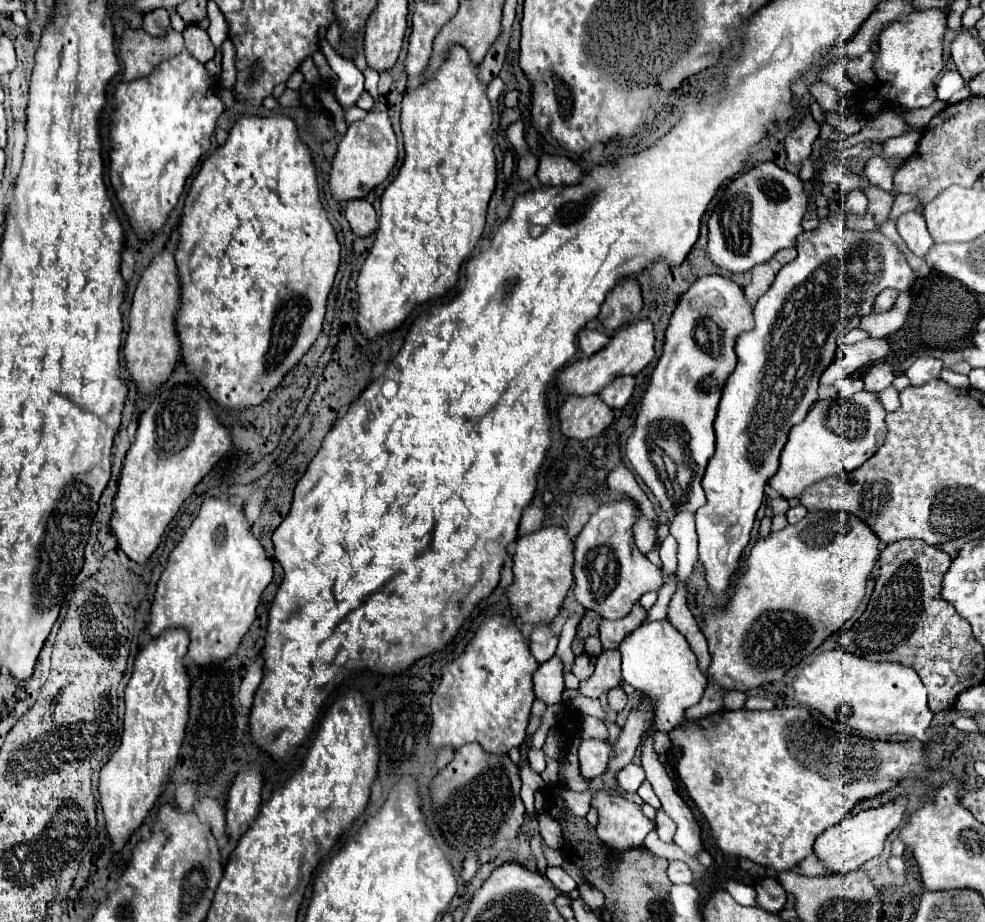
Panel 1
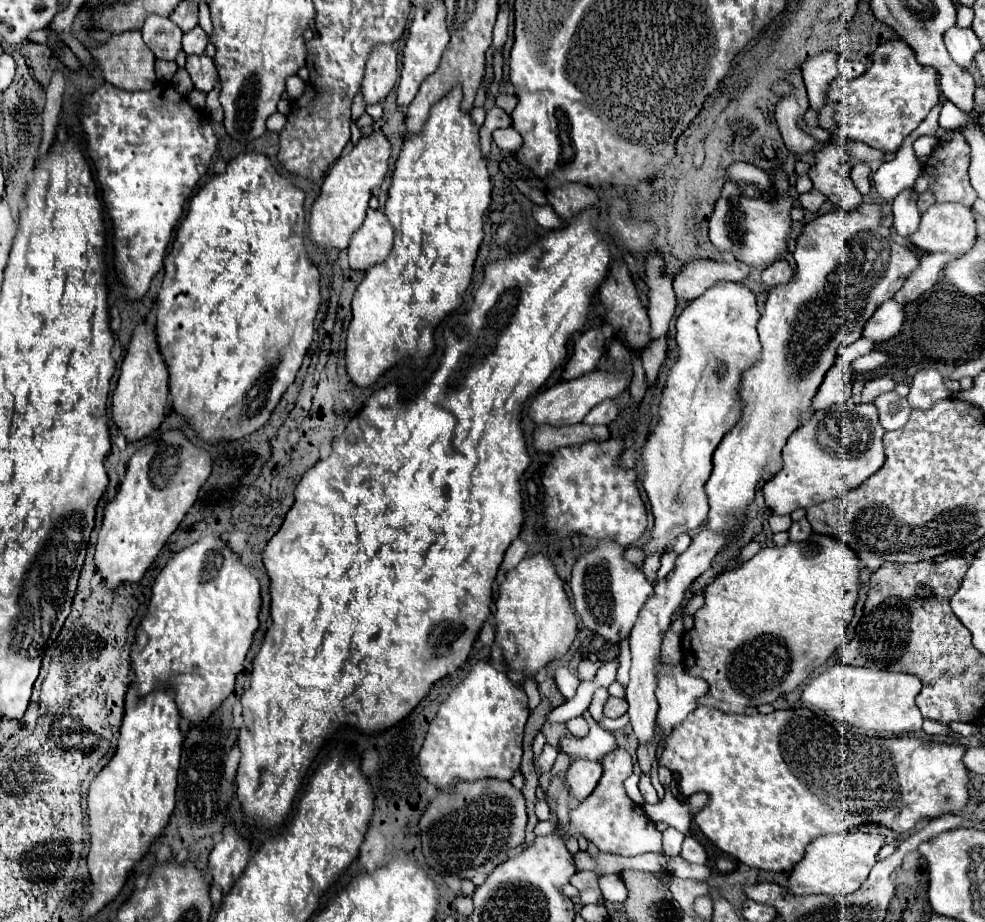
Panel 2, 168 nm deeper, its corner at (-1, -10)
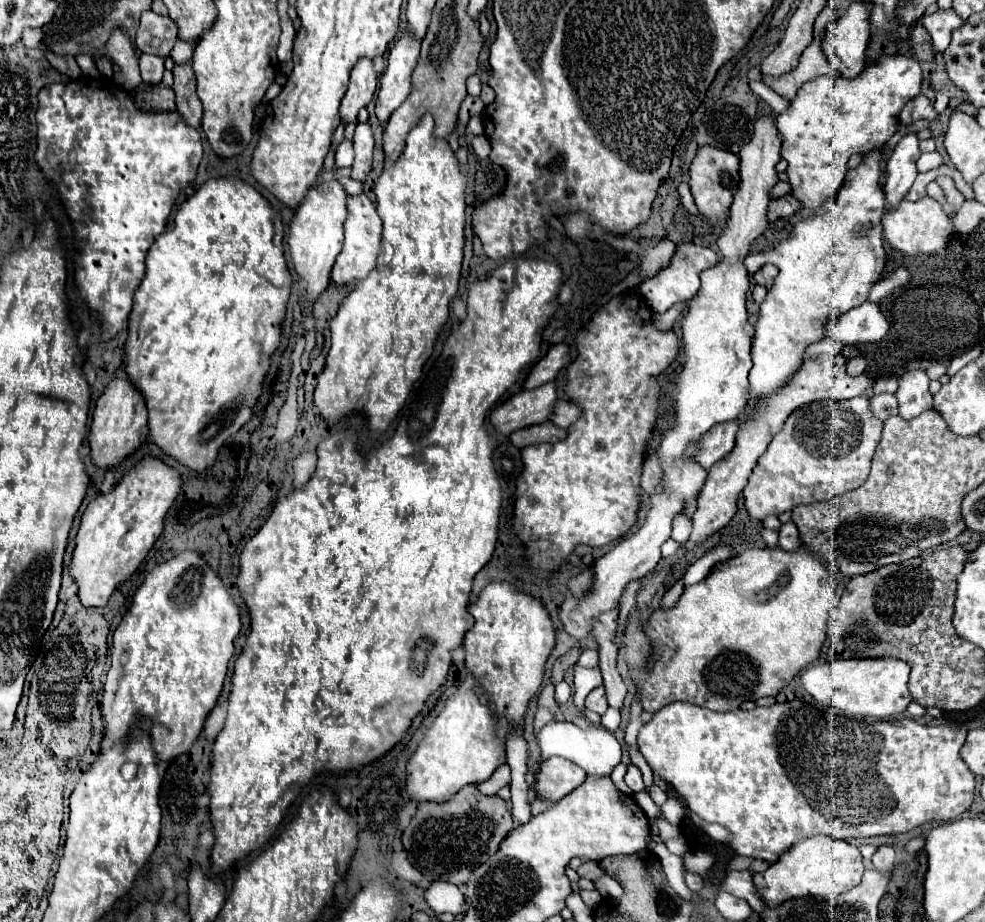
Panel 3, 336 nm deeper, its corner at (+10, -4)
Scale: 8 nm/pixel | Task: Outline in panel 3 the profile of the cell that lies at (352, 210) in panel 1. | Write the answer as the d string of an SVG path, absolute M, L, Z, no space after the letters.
M365 194L349 196L347 198L347 220L345 220L345 242L343 242L341 254L335 260L331 280L337 286L345 286L345 284L353 284L355 280L363 280L375 268L379 242L381 242L381 220L375 212L375 204Z

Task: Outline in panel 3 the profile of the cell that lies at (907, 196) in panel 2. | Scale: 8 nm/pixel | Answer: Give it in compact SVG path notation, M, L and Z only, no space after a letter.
M917 132L905 134L893 148L893 154L887 160L887 172L885 172L887 206L893 208L905 198L909 186L915 182L915 176L917 176L915 162L919 156L921 156L921 150L919 150Z

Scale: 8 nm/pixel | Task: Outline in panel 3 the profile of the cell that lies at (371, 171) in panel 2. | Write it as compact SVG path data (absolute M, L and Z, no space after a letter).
M327 180L309 190L307 200L297 208L289 226L289 254L295 264L295 272L305 280L305 292L315 302L331 282L331 268L343 246L343 222L347 218L347 192L337 180Z

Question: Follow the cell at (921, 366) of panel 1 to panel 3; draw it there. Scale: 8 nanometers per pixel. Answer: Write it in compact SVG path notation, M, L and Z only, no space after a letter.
M909 370L899 378L899 388L895 392L899 402L899 416L911 420L925 410L931 410L933 398L929 394L929 378L923 370Z

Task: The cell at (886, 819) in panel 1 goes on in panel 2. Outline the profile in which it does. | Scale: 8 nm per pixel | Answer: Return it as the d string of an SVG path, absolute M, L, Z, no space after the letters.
M848 830L842 834L828 834L812 840L806 848L806 856L796 864L788 880L788 892L792 894L852 894L868 878L876 864L878 850L886 844L886 838L876 832Z

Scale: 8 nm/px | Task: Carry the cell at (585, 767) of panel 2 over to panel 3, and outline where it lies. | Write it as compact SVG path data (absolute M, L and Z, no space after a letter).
M547 758L541 760L539 772L535 774L535 792L545 802L557 802L583 784L587 778L585 770L573 766L573 762L565 758Z

